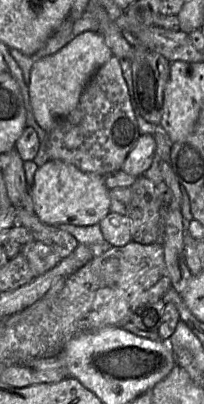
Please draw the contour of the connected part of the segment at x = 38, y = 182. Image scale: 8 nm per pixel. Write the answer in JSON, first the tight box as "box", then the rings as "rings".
{"box":[33,159,111,225],"rings":[[[50,159],[38,168],[33,184],[34,212],[49,225],[95,225],[111,211],[110,190],[103,175],[84,172],[62,160]]]}

